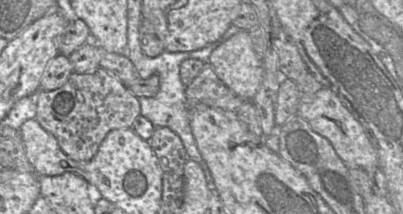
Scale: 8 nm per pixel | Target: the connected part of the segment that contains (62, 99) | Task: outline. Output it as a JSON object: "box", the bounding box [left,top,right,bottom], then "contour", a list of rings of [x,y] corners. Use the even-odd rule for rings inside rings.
{"box":[35,67,139,161],"contour":[[[99,67],[92,73],[73,71],[60,88],[41,90],[35,118],[57,139],[66,155],[76,161],[88,161],[111,130],[131,128],[139,114],[139,99],[116,76]]]}

